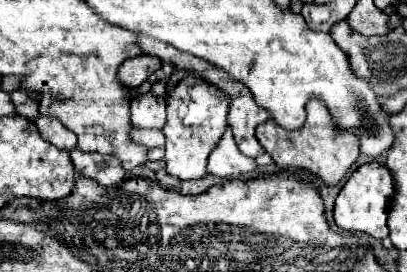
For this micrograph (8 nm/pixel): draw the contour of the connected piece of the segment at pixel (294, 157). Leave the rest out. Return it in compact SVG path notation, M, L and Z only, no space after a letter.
M310 101L306 105L308 117L302 129L286 131L280 125L276 125L272 119L262 123L256 129L256 139L264 147L264 151L274 159L278 167L290 167L290 169L306 169L310 173L316 173L316 179L320 179L326 187L338 185L346 173L350 171L352 163L358 159L358 139L354 135L340 135L334 131L334 125L330 121L330 113L320 101Z

